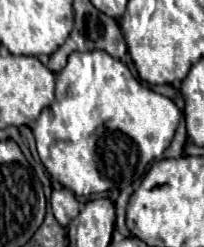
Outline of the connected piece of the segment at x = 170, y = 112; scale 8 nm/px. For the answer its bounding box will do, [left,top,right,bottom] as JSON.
[34,51,180,195]

